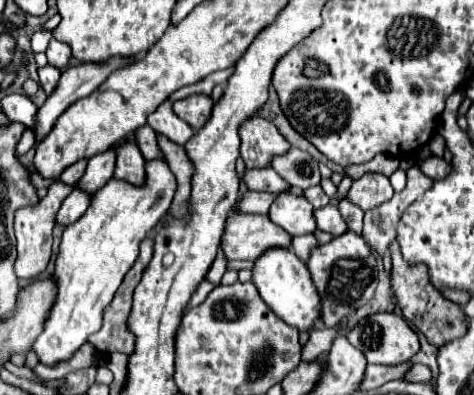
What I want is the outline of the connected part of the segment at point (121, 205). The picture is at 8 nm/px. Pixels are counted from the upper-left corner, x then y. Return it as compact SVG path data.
M147 162L147 186L127 186L127 182L111 178L93 194L87 212L65 228L53 272L57 296L45 318L43 332L33 342L33 350L41 364L55 366L69 360L87 338L101 328L103 310L113 300L127 270L133 266L141 238L145 238L155 222L165 216L175 190L177 182L167 162Z

